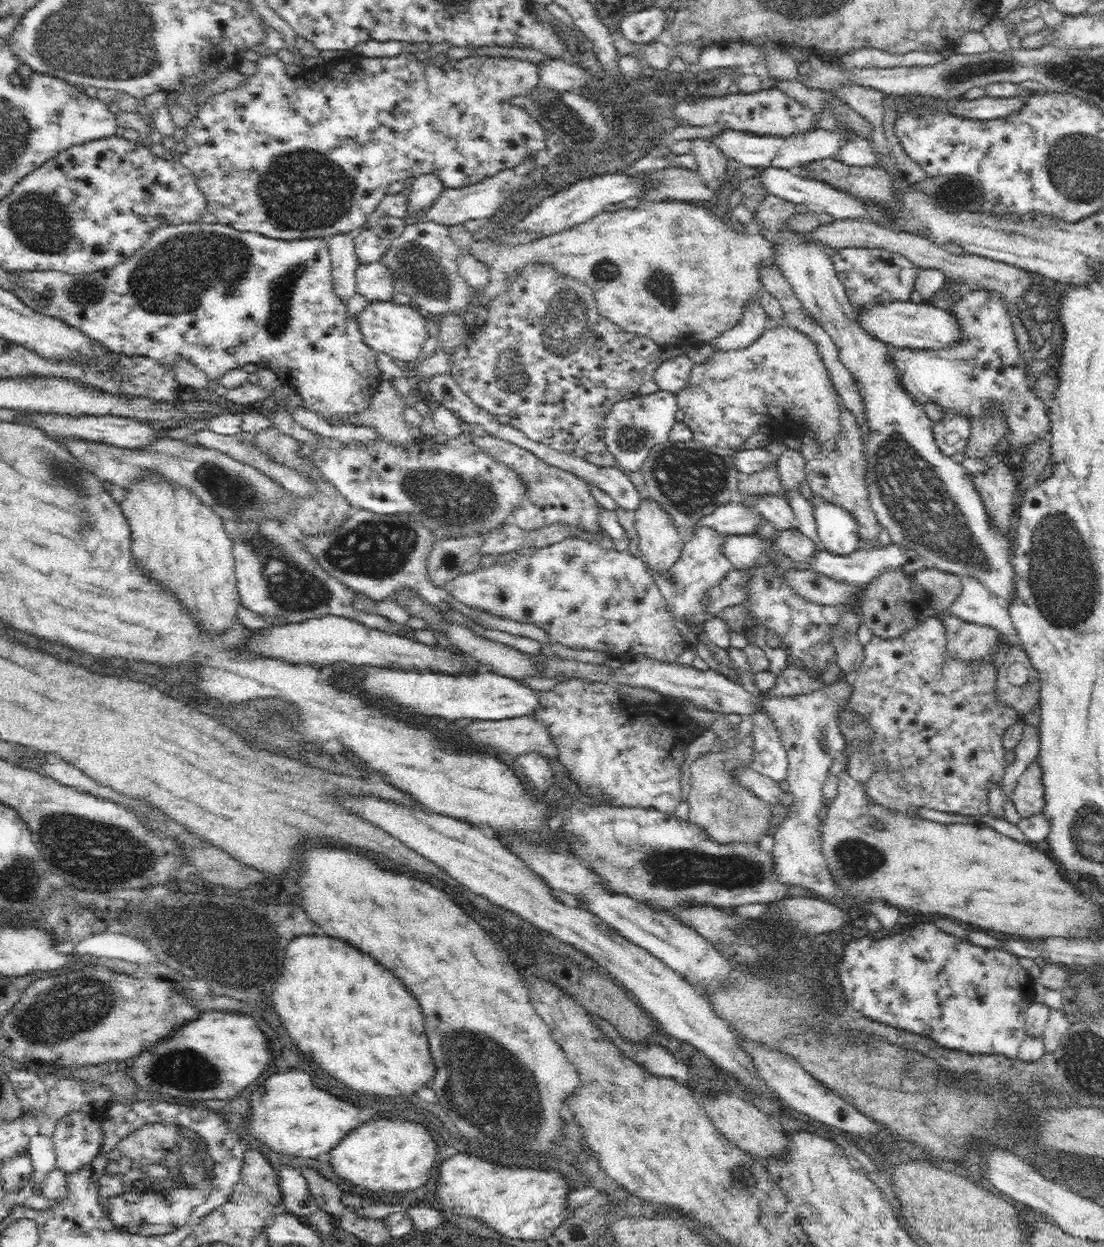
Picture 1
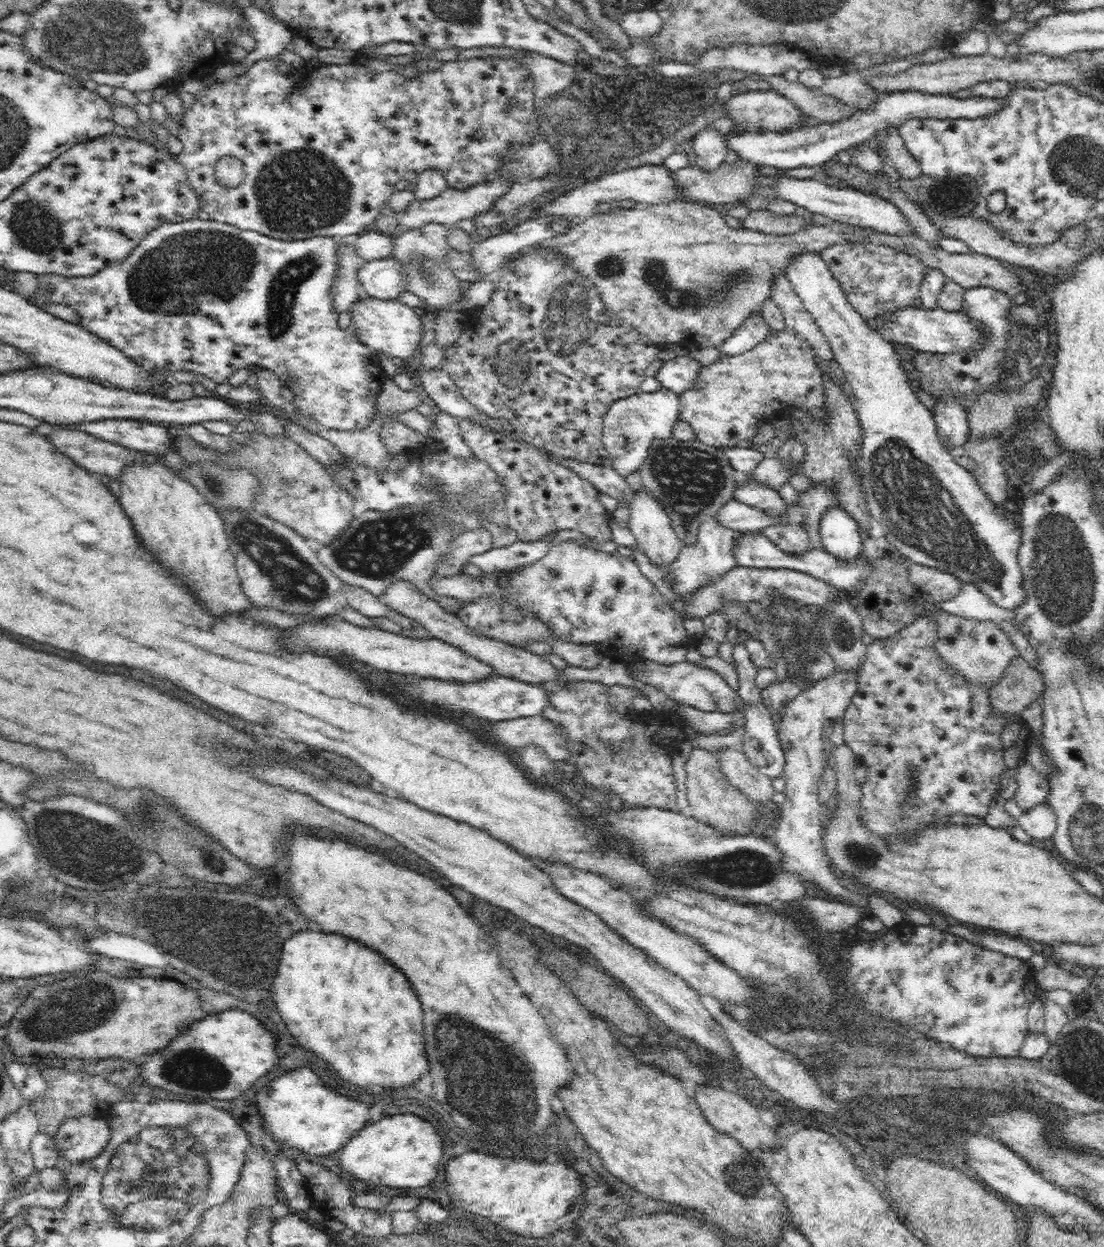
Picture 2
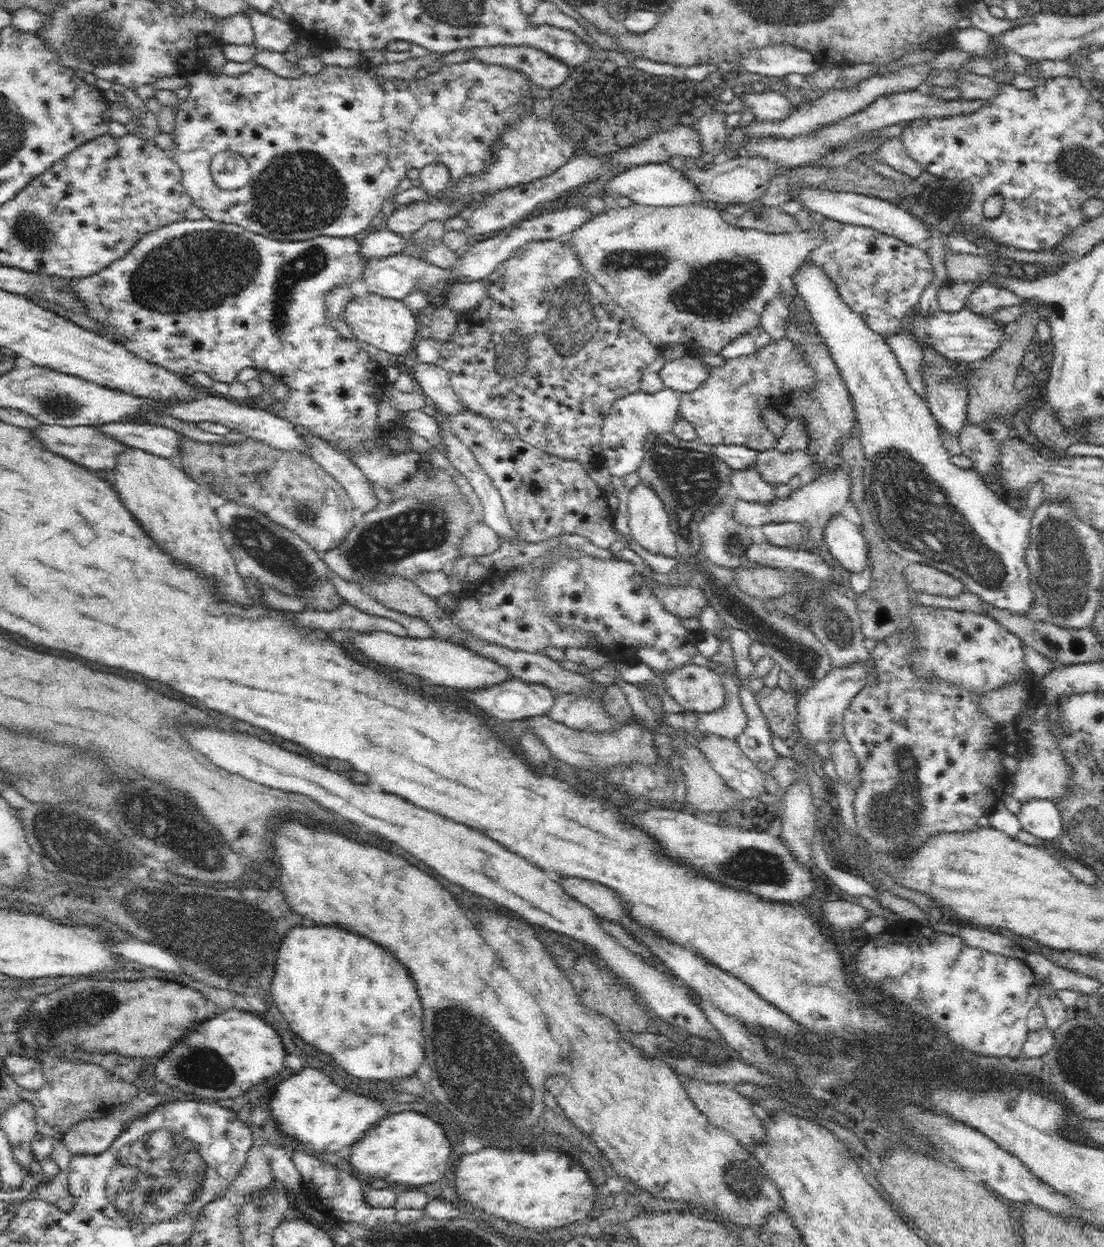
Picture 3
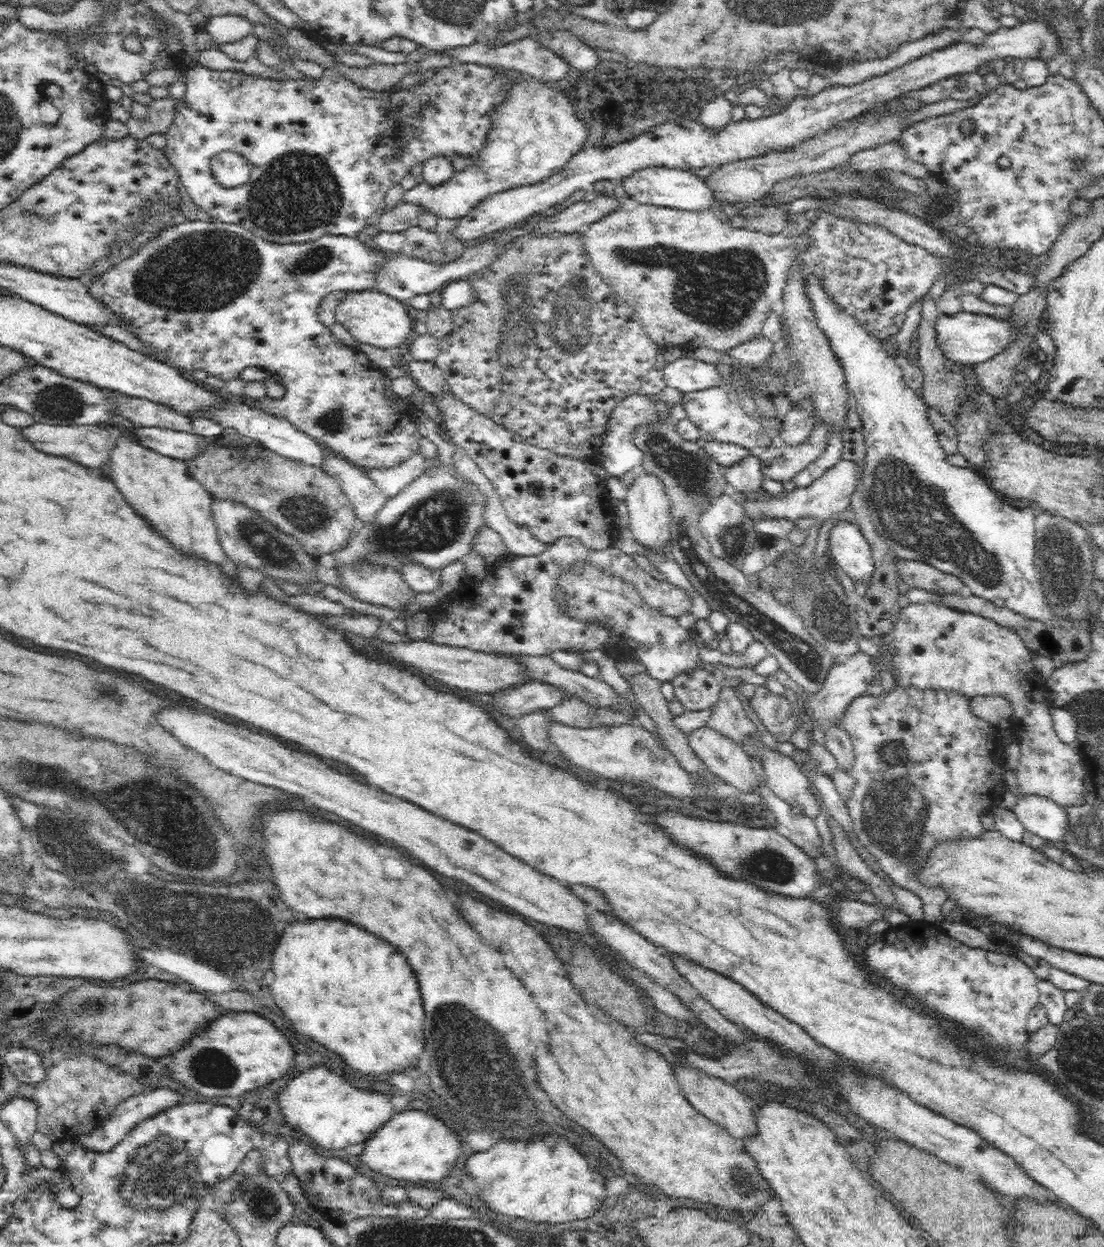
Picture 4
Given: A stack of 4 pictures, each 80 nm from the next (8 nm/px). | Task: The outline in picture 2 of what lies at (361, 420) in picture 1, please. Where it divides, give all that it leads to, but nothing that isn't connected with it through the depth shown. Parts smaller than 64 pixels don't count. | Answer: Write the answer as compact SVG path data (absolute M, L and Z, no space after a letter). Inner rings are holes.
M389 378L380 386L368 417L370 422L380 423L380 436L389 452L406 453L428 440L425 434L406 426L401 418L403 412L423 403L423 395L419 388L404 391Z

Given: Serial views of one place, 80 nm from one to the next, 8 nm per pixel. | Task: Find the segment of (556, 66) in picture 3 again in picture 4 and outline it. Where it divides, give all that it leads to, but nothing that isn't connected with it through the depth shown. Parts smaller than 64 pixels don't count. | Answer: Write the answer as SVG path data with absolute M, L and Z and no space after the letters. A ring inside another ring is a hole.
M525 38L517 41L494 46L489 43L476 43L471 47L458 47L454 50L446 52L453 56L454 61L474 62L478 64L486 64L496 68L504 68L504 70L518 70L528 78L536 79L536 82L555 86L557 80L564 78L569 71L569 64L560 57L554 55L552 51L546 47L540 46L534 39Z

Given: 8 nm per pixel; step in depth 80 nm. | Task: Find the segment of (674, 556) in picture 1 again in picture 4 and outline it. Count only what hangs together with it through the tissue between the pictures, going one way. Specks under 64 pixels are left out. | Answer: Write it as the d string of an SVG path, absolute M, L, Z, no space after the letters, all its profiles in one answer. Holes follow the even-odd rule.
M637 471L634 484L628 488L625 498L628 509L628 528L640 546L648 546L654 551L669 552L671 546L671 520L668 512L668 498L660 488L660 481Z

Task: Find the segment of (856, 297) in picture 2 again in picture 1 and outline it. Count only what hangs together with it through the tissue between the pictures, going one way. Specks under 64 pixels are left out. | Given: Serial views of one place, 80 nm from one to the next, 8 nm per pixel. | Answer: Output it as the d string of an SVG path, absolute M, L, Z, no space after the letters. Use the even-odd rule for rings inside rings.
M848 248L832 253L837 275L844 283L845 291L848 293L853 304L874 304L874 302L888 302L890 300L909 300L910 293L915 290L914 272L916 266L904 256L891 253L881 249Z

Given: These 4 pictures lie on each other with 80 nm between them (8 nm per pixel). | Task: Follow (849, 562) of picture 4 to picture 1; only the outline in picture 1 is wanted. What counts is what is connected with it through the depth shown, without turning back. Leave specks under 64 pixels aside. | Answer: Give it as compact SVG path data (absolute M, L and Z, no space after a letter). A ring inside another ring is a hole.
M816 496L811 503L817 535L828 551L846 555L858 549L859 526L848 509Z

